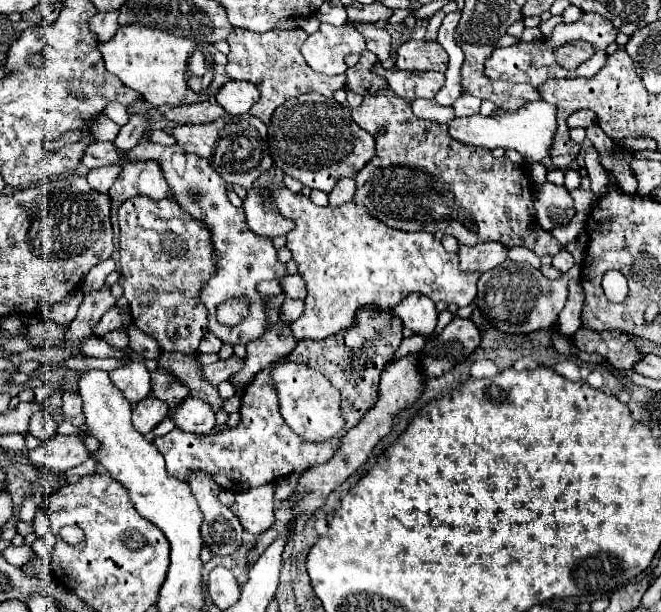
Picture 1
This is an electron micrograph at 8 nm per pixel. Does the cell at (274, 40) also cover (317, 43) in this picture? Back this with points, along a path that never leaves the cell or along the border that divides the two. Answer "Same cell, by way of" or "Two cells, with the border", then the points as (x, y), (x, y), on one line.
Two cells, with the border (310, 35), (309, 38), (306, 38), (305, 44), (300, 48), (309, 67), (317, 73), (328, 76), (345, 74)

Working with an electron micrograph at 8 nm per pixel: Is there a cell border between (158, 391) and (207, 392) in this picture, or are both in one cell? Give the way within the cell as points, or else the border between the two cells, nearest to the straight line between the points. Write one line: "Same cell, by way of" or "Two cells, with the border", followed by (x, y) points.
Two cells, with the border (159, 368), (166, 369), (166, 372), (171, 372), (172, 376), (175, 376), (183, 385), (186, 385), (186, 388), (189, 388), (190, 396)

